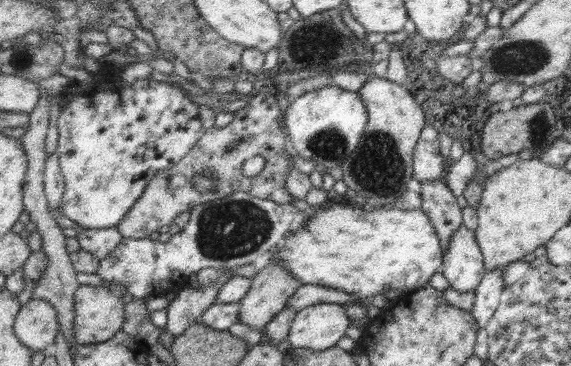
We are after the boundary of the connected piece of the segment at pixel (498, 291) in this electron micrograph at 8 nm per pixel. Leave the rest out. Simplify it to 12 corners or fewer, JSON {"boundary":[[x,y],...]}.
{"boundary":[[504,267],[487,271],[470,313],[481,328],[499,307]]}

